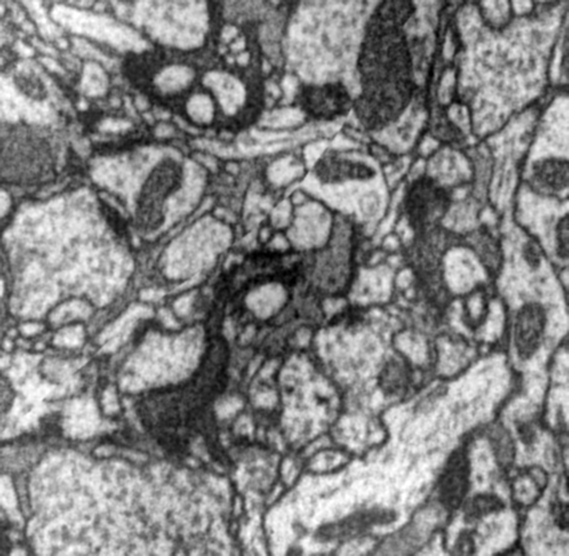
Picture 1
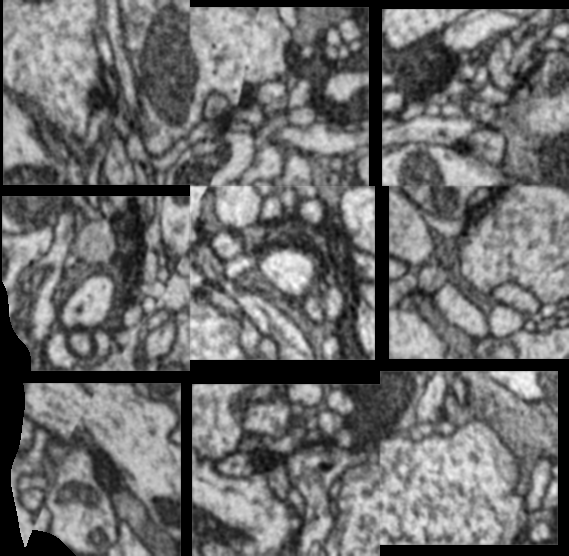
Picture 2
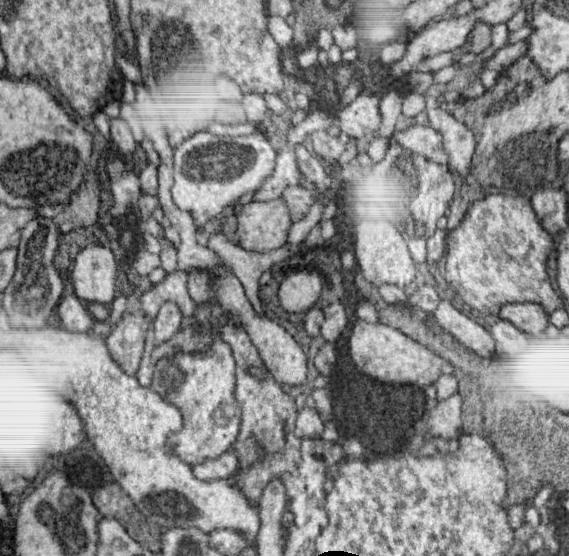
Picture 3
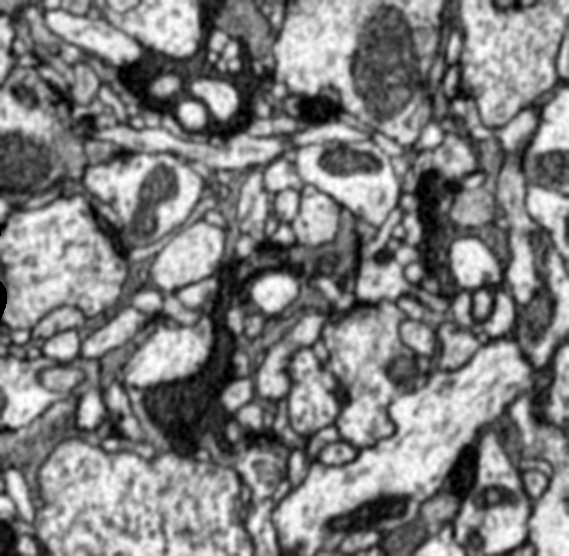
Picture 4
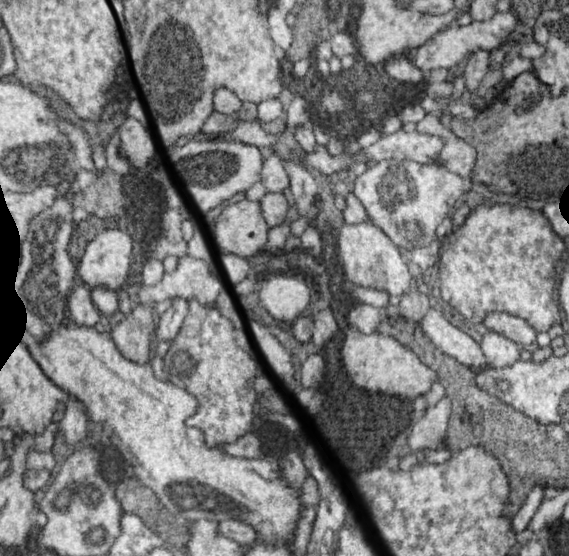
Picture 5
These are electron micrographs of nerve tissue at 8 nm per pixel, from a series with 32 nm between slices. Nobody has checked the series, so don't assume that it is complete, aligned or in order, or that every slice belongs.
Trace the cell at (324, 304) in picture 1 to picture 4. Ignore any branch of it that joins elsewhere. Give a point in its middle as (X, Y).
(341, 301)

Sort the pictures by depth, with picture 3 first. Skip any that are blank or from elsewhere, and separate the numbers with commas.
3, 5, 2, 4, 1

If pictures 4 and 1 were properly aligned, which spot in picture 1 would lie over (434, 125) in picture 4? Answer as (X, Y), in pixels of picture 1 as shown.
(427, 133)

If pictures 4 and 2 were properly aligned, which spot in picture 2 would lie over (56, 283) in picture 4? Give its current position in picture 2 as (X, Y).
(525, 261)

